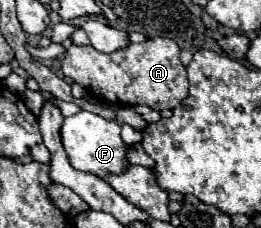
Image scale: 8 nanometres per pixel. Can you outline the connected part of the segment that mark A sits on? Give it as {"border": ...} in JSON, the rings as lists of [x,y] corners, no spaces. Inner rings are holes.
{"border":[[[167,37],[147,39],[141,45],[129,43],[125,49],[119,49],[117,53],[111,55],[99,53],[91,45],[87,47],[71,45],[65,51],[61,69],[65,77],[81,85],[87,91],[87,95],[93,97],[97,103],[117,107],[147,105],[155,111],[175,109],[187,97],[189,87],[185,67],[179,61],[179,47],[173,39]]]}

